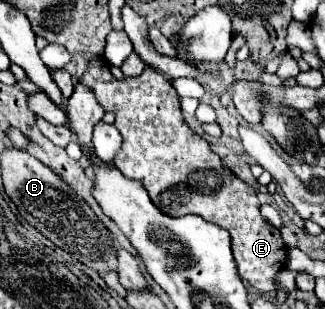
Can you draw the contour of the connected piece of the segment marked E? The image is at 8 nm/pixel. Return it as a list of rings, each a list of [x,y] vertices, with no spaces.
[[[100,58],[90,60],[88,70],[84,72],[84,76],[80,80],[94,90],[94,94],[102,106],[108,106],[116,112],[114,126],[122,134],[122,146],[114,158],[114,166],[120,172],[124,172],[128,178],[140,180],[146,186],[154,206],[158,210],[162,210],[164,214],[168,214],[168,216],[198,214],[204,220],[214,222],[214,224],[222,226],[224,230],[228,230],[232,236],[232,252],[238,262],[240,278],[246,280],[248,284],[252,284],[254,288],[258,288],[260,292],[276,292],[278,284],[274,278],[282,268],[286,268],[286,260],[288,260],[282,234],[278,228],[274,228],[260,216],[260,200],[256,198],[256,192],[252,186],[248,186],[240,178],[222,178],[224,164],[222,164],[220,156],[214,154],[210,150],[210,144],[186,124],[186,120],[180,112],[178,94],[172,88],[172,84],[164,76],[160,76],[156,70],[144,70],[138,78],[116,80],[110,74],[108,64]]]

